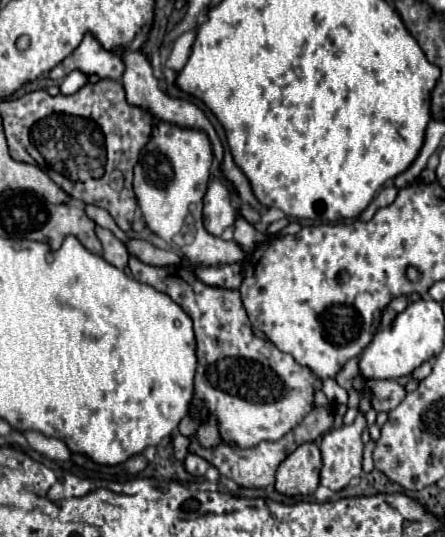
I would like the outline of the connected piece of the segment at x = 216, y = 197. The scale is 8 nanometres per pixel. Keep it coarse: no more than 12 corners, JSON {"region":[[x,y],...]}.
{"region":[[211,178],[203,198],[203,224],[213,236],[237,218],[261,220],[247,204],[235,206],[229,186]]}

